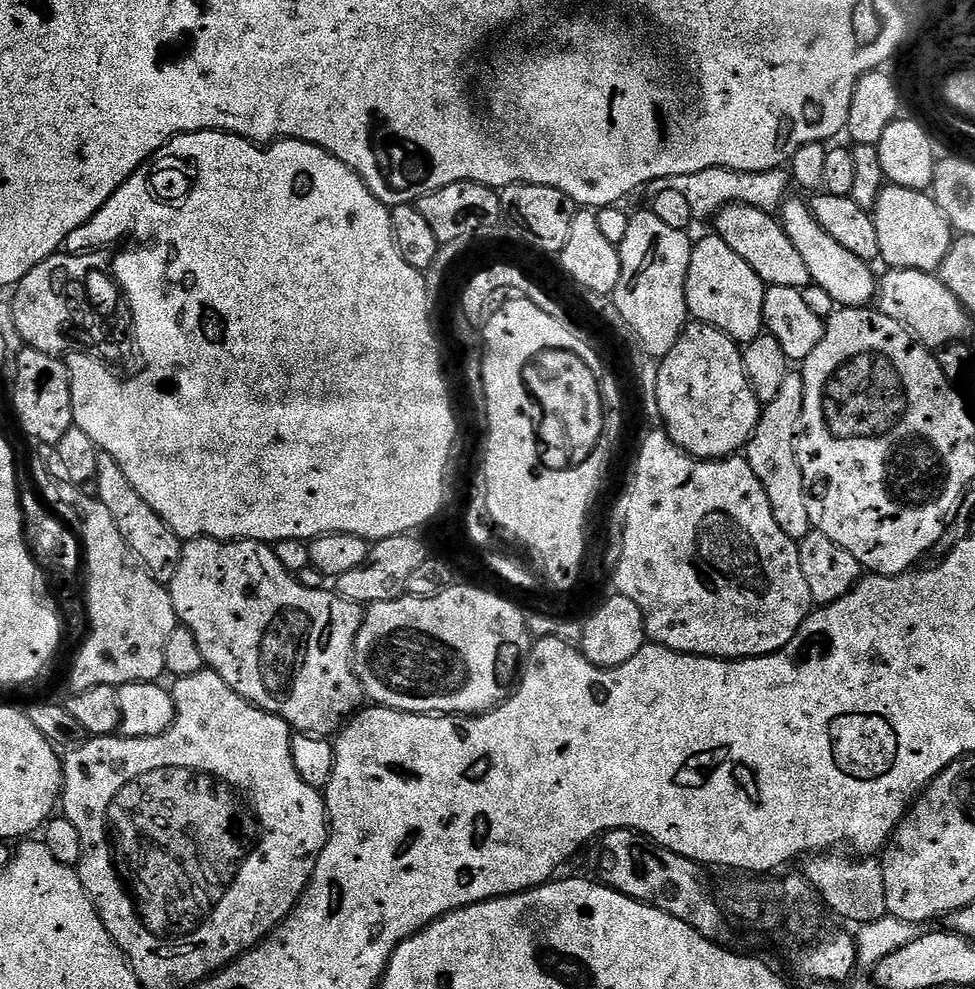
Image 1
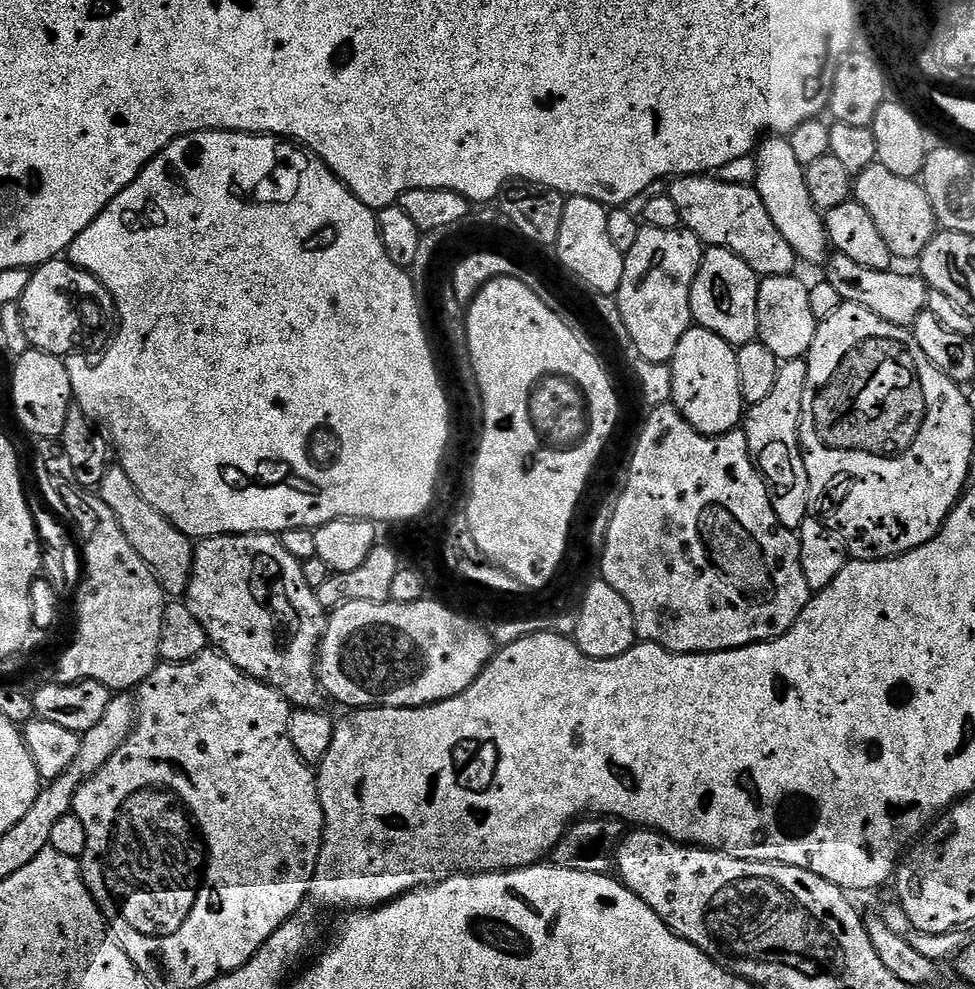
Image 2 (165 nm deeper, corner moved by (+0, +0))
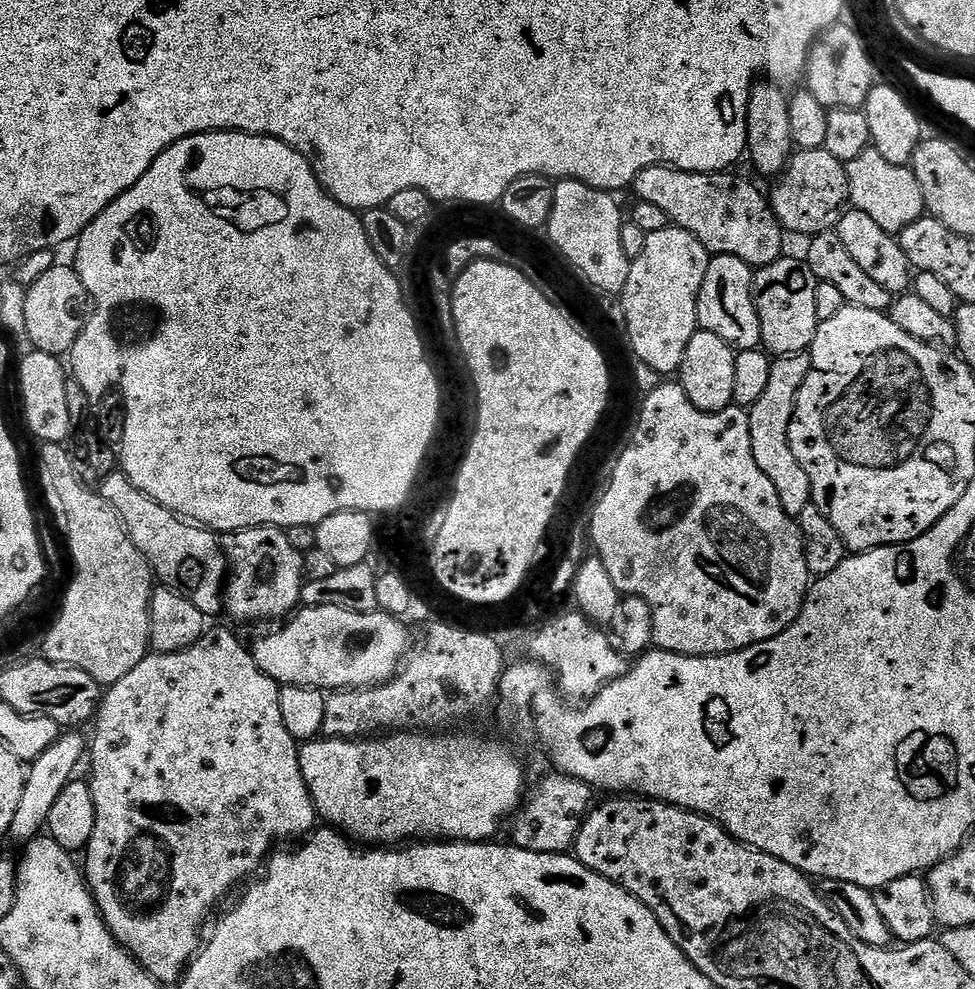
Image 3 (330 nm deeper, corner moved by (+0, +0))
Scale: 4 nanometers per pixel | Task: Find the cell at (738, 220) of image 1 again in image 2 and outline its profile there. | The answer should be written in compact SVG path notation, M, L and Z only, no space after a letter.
M708 174L676 178L671 184L672 189L667 189L666 195L678 206L681 225L693 232L701 244L738 254L761 278L790 276L797 271L798 258L790 242L774 226L774 218L770 218L770 210L766 210L766 202L762 202L755 187L722 182Z

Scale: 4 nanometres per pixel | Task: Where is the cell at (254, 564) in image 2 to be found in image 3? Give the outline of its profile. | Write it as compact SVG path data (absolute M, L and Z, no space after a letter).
M271 526L245 528L242 532L225 535L222 547L228 563L226 587L222 593L224 608L234 619L245 620L248 624L255 620L283 621L297 611L300 592L306 583L304 557L290 546L287 531Z

